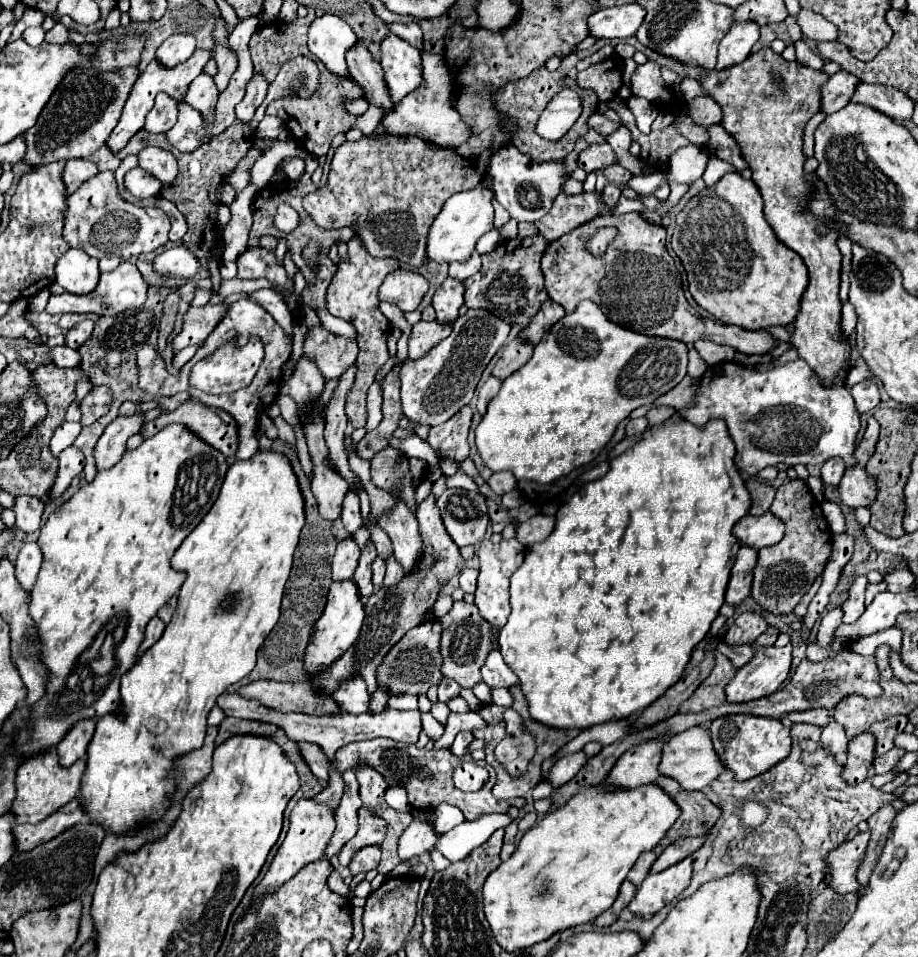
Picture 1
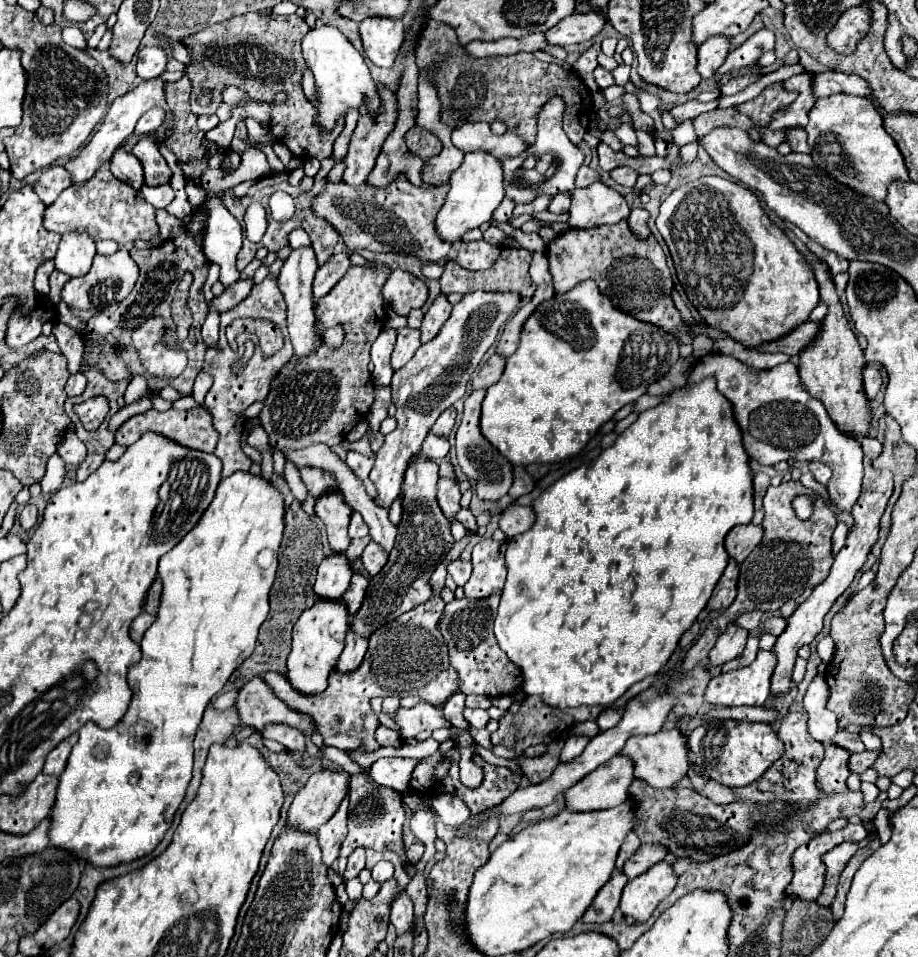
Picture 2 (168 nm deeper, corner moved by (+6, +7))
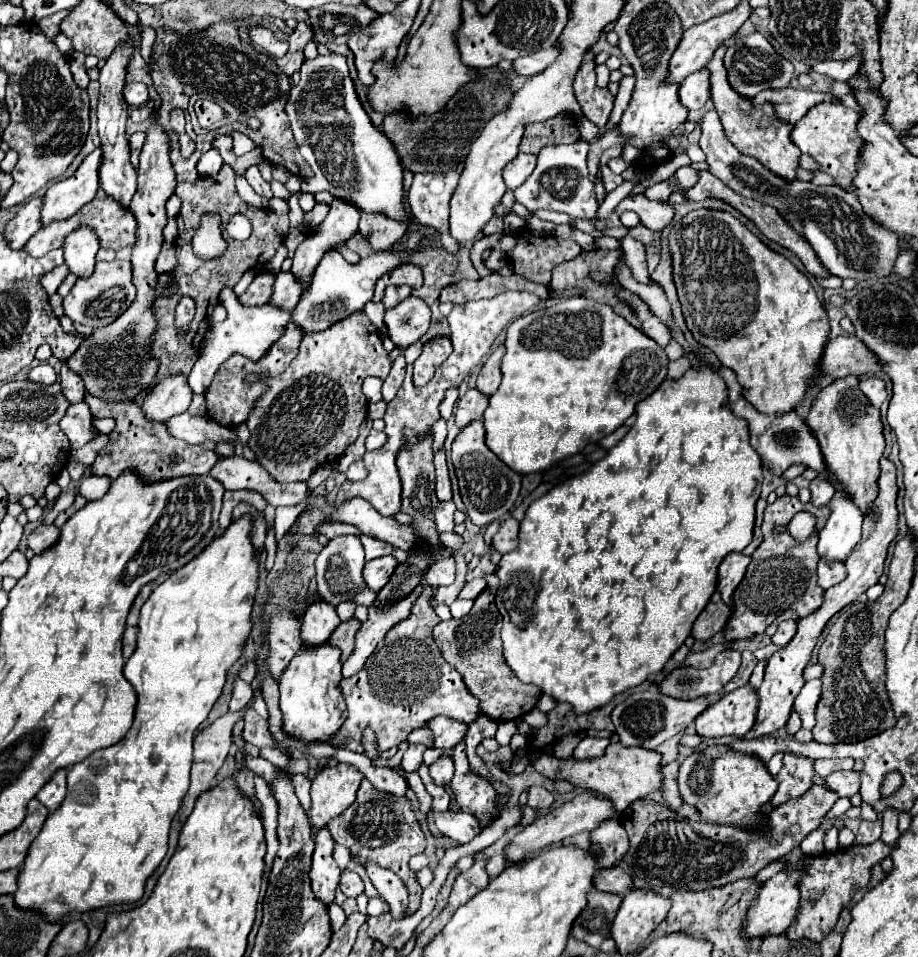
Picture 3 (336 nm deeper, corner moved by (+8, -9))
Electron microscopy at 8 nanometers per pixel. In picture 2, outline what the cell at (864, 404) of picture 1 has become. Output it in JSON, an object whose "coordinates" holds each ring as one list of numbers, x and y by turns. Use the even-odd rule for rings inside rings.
{"coordinates":[[868,364,868,366,864,368,864,392,866,392,866,396,868,396,870,400,872,400,872,398,876,398,876,394,878,394,878,390,880,390,880,386,882,386,880,370,878,370,876,366]]}

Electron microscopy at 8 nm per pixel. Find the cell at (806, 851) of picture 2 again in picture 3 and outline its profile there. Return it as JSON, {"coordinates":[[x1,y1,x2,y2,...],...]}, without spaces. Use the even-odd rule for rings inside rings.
{"coordinates":[[804,868,798,870,782,870,776,876,772,876,770,880,764,882,758,898,754,900,752,908,748,910,748,920,744,924,744,934,754,938,764,938,770,934,782,934,786,932,786,928,790,928,790,924,794,922,794,916,798,914,798,900,800,900,800,892,798,892,798,876,802,876]]}

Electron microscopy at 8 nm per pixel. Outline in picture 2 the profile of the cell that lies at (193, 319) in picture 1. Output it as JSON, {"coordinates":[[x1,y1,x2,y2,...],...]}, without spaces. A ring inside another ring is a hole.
{"coordinates":[[248,278,248,280,238,280,236,284,228,286,224,290,222,296,214,298,214,302,210,304,210,308,216,308,218,312,226,312,226,310,232,310,236,304,240,304,252,290,254,286,254,278]]}

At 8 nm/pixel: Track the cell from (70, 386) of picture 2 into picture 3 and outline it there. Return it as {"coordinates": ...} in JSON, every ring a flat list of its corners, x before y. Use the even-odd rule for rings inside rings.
{"coordinates":[[86,402,70,404,64,418,60,420,60,428,66,432,74,450,82,448,86,442,92,440,90,424,92,424,92,414,90,414,88,404]]}

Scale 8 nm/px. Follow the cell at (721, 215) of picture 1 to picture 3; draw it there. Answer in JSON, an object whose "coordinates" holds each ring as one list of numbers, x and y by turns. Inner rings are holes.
{"coordinates":[[696,208,672,222,668,234,674,282,688,330,708,346,722,366,736,372,744,396,764,414,784,414,802,400,808,378,816,374,822,348,828,340,828,318,808,276,786,256,770,250,744,222,726,210]]}

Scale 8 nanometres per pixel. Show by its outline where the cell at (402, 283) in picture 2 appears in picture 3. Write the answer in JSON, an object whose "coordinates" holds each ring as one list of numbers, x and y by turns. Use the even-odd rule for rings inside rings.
{"coordinates":[[408,296,400,304,386,310,384,322,390,340,396,346,408,348,426,334,430,326,430,308,422,298]]}

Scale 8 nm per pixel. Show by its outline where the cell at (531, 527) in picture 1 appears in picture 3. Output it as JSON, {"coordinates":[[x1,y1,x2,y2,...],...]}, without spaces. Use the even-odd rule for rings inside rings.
{"coordinates":[[506,518,500,524,500,530,494,536,494,548,500,554,506,554,518,546,518,528,520,528,520,522,514,518]]}

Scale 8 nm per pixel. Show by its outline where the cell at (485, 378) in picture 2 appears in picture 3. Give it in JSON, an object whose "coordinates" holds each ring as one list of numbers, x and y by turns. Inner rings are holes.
{"coordinates":[[470,388,456,406,456,412,454,412,456,426,464,428,472,420,482,418,482,412,486,410,486,406,488,406,488,398,484,396,484,392,478,392,478,388]]}

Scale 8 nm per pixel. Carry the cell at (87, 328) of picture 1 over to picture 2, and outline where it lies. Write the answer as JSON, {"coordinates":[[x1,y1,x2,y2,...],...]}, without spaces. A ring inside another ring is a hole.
{"coordinates":[[54,324,52,330,62,354,68,360,68,372,70,374,78,374,80,372,80,360,82,360,82,352,84,352,84,342,82,338,78,338,72,328,68,328,66,324]]}

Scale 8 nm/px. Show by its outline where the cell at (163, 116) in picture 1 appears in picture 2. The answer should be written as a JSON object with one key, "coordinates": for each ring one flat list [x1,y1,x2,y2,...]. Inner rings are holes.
{"coordinates":[[152,108,152,110,148,110,148,112,138,120,134,134,154,132,154,130,162,124,162,118,164,118,164,110,162,110,162,108]]}

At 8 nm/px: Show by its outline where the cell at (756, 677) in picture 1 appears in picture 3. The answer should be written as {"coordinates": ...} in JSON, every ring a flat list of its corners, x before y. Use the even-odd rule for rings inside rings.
{"coordinates":[[750,684,724,694,720,700,710,704,702,716,694,722,696,732,704,738,716,736,746,736,754,726,758,708,758,690]]}

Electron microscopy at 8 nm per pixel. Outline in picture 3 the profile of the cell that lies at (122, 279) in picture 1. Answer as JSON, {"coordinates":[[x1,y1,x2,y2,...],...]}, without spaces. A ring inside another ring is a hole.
{"coordinates":[[128,260,96,262,94,274,86,280,78,278,70,294,64,298,64,314,74,322,90,328,104,328,118,320,130,308,136,296,136,286,132,282,132,264]]}

